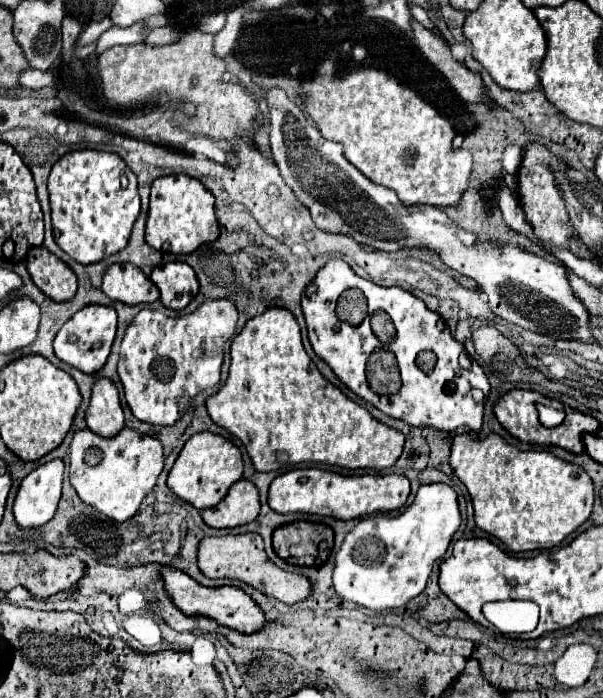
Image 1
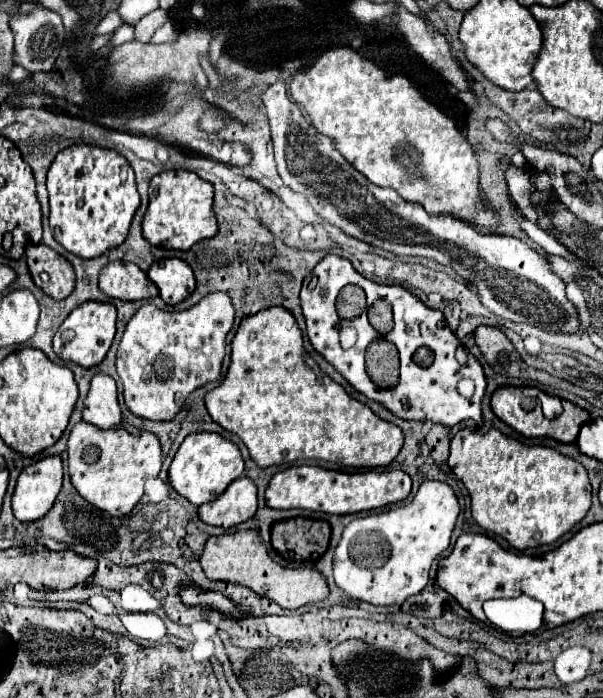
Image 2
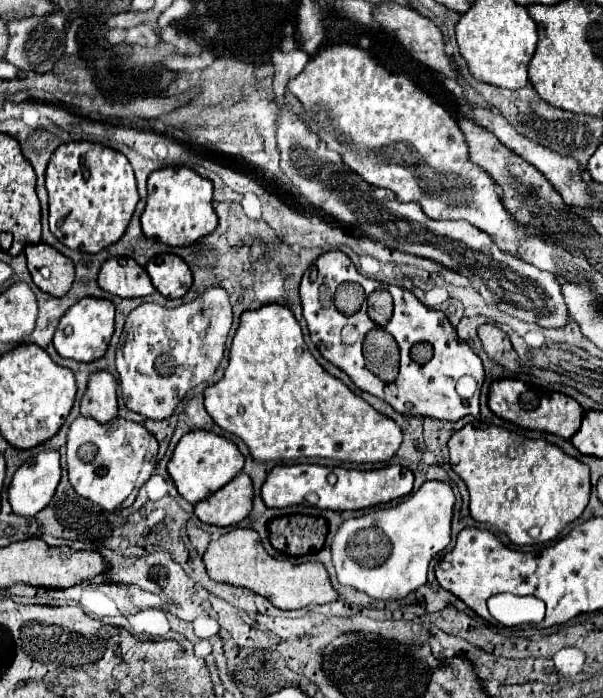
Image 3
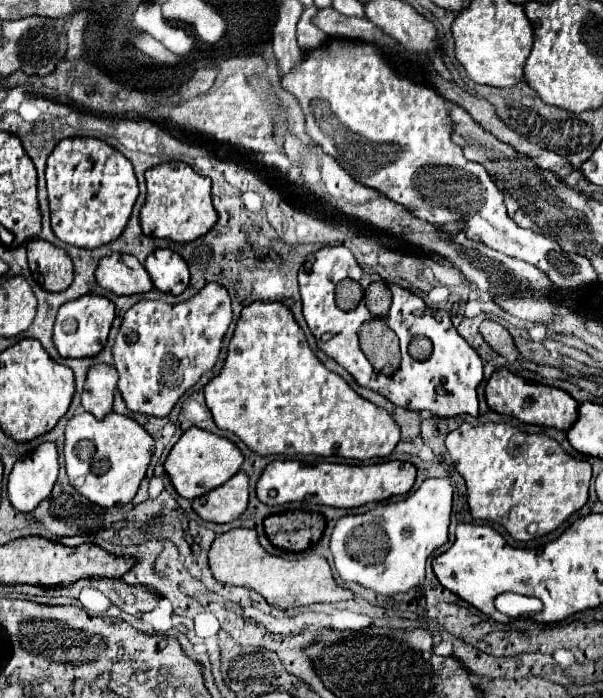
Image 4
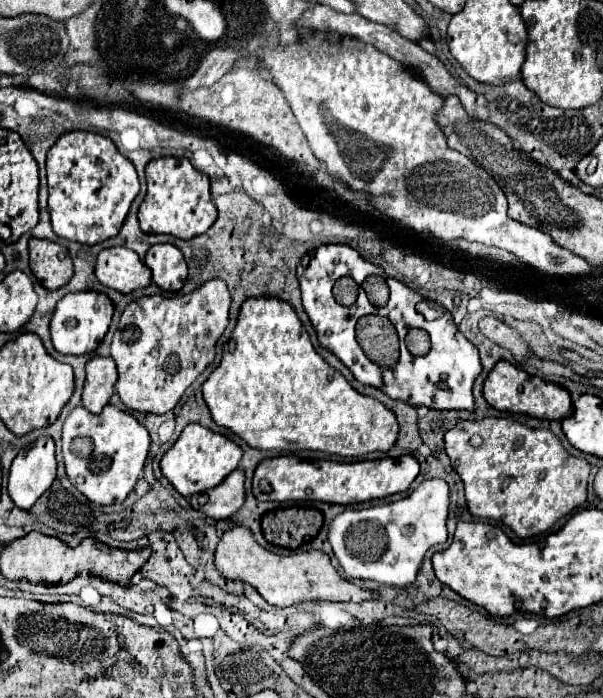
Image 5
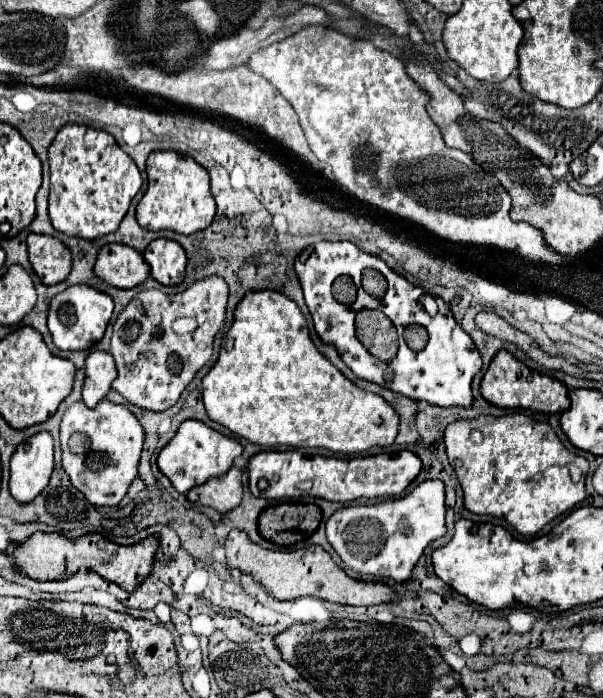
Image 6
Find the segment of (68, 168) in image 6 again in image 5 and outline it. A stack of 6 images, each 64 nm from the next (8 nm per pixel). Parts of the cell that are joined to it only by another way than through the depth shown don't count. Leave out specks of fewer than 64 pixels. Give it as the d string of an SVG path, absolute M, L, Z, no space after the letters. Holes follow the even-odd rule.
M72 130L60 136L48 152L48 208L52 228L60 238L96 244L116 236L138 190L134 164L118 152L108 136Z

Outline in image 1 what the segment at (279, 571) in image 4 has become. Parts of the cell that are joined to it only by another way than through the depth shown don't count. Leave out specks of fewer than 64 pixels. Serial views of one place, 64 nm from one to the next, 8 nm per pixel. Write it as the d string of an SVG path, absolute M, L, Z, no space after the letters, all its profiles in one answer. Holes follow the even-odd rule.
M256 532L248 534L228 534L228 536L206 536L198 548L198 566L204 576L208 578L232 578L250 584L252 588L260 590L262 594L276 598L284 604L296 604L306 600L312 594L312 582L296 572L286 572L272 564L264 552L262 536Z

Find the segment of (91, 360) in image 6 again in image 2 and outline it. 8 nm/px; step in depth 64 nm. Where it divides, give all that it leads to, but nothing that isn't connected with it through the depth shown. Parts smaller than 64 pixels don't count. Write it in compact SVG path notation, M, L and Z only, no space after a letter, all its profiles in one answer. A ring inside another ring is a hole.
M96 374L90 382L90 392L84 400L84 420L108 430L120 424L120 406L116 394L116 382L108 374Z

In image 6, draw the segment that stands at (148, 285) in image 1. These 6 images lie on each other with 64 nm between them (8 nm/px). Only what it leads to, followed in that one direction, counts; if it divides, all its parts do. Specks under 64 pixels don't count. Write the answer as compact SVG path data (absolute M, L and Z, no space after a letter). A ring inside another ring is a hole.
M106 244L100 248L94 272L116 288L134 288L148 278L148 264L140 252L126 244Z

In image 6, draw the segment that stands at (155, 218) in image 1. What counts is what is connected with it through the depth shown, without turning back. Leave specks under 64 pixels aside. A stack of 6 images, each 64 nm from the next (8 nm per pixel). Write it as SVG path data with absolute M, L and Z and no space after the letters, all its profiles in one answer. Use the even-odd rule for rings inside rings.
M156 150L148 156L148 190L136 206L136 220L148 230L174 230L178 234L194 234L204 230L216 212L210 194L210 178L192 156L174 150Z

